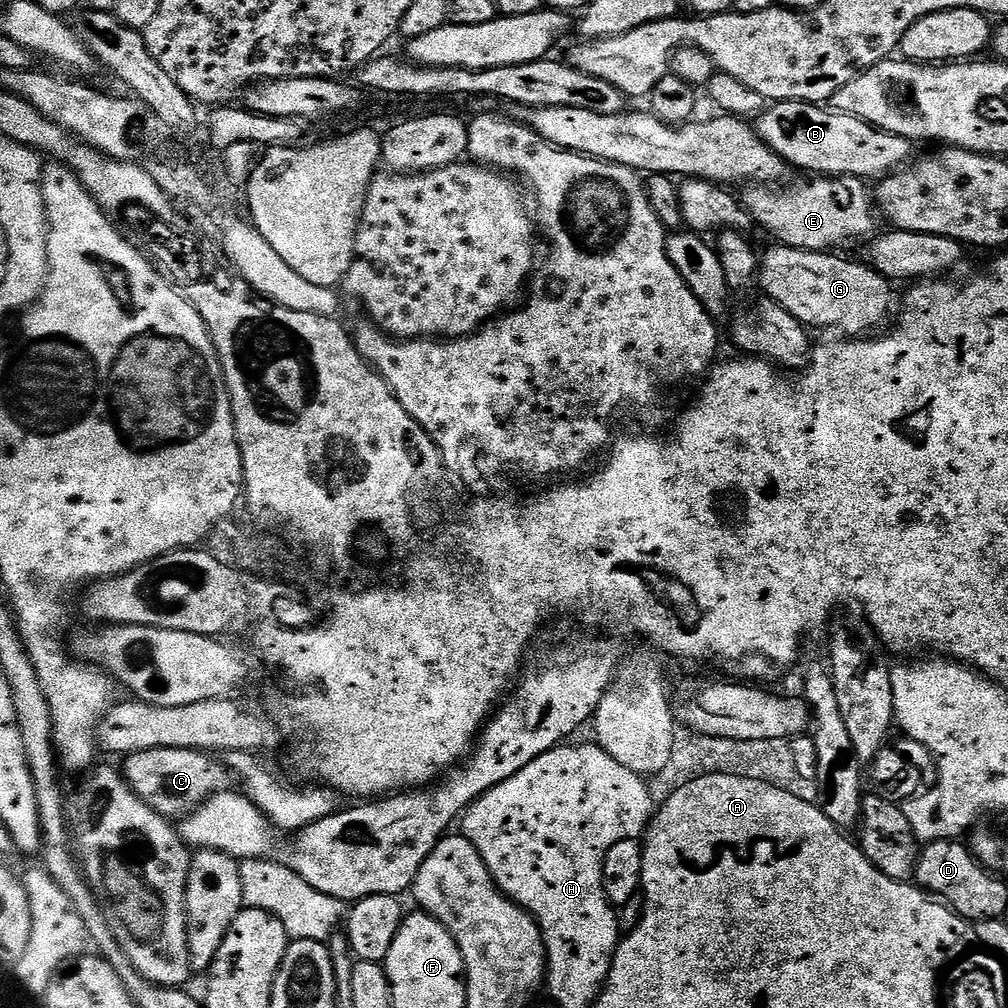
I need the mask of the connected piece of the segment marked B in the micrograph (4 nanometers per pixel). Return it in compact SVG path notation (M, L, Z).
M782 100L765 107L755 121L756 133L773 148L787 165L805 168L808 174L819 174L833 178L883 178L889 172L909 163L913 141L904 136L895 136L880 128L870 126L850 114L842 114L828 106L808 104L804 100Z

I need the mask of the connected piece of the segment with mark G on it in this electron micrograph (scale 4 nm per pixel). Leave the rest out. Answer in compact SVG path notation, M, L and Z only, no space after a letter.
M775 247L765 256L763 253L758 264L758 285L764 291L761 293L790 310L805 326L836 328L840 324L844 334L868 334L887 318L893 285L867 263L855 264L836 256L840 254Z

